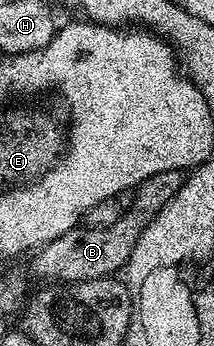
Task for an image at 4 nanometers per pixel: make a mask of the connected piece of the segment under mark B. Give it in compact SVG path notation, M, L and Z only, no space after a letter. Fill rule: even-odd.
M167 169L167 173L155 173L155 177L147 177L132 192L133 203L137 207L130 209L126 215L118 217L114 223L106 227L85 227L78 225L63 237L45 244L32 256L33 271L37 275L46 275L46 280L58 283L82 283L92 279L107 279L118 274L117 270L128 268L129 258L147 225L155 221L159 209L175 197L175 193L185 183L186 172Z

